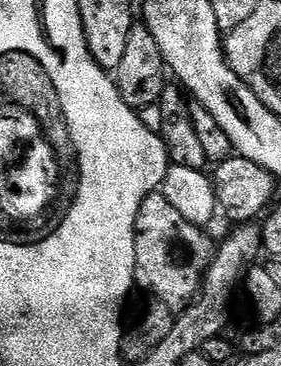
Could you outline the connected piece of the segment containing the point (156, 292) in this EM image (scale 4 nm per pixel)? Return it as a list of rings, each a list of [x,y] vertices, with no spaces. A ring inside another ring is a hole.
[[[161,191],[150,193],[147,199],[143,199],[133,230],[137,232],[136,288],[158,297],[172,311],[184,309],[201,292],[201,281],[213,262],[215,241],[205,234],[207,232],[202,226],[183,219]]]

